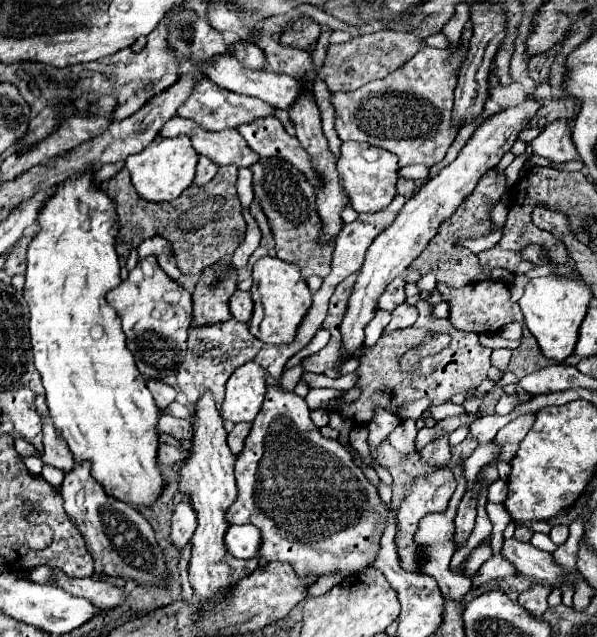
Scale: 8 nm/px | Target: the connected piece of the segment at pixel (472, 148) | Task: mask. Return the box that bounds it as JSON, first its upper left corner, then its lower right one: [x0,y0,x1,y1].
[341,97,539,357]

